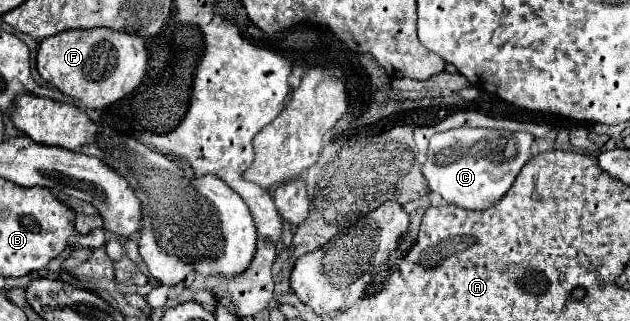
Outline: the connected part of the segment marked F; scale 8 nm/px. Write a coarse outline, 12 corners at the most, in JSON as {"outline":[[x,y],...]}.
{"outline":[[110,28],[40,42],[38,74],[88,108],[142,82],[144,38]]}

